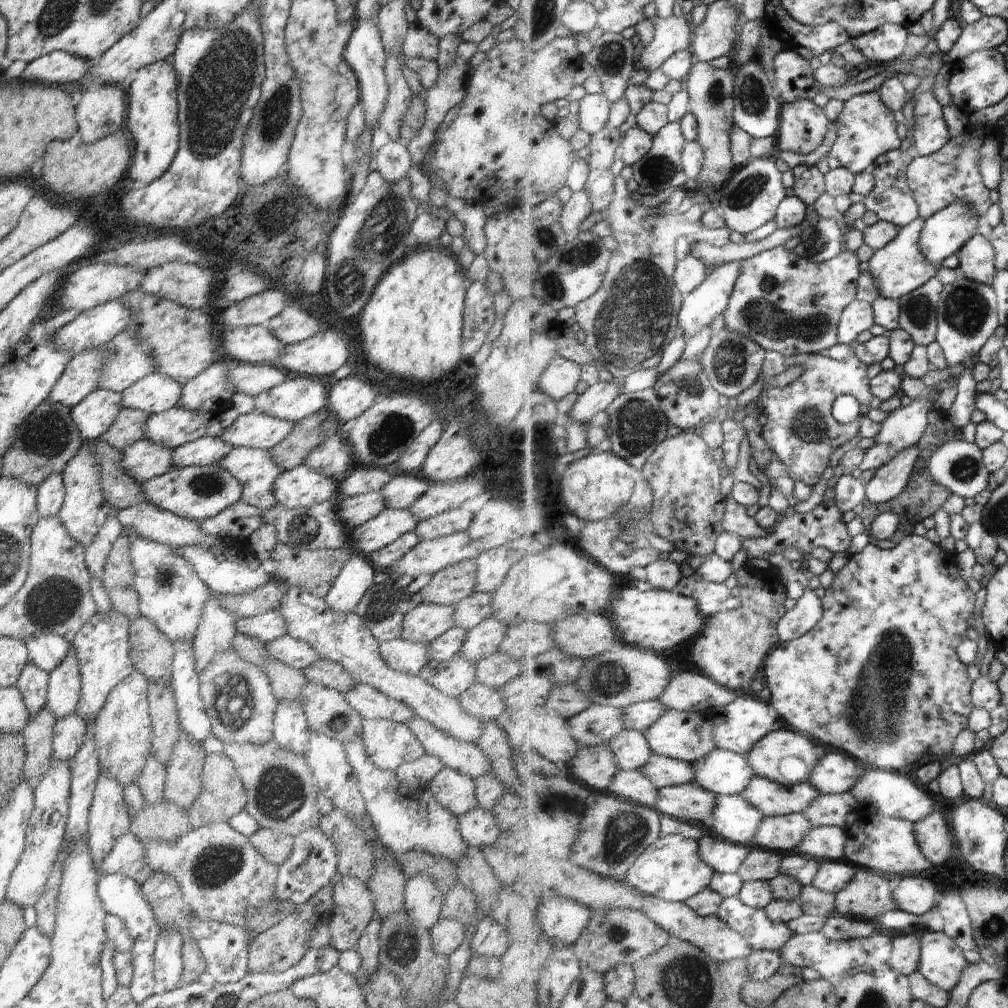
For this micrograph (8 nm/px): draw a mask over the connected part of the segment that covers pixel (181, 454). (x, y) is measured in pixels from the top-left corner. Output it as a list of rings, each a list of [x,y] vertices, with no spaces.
[[[202,437],[195,441],[171,449],[171,461],[174,468],[205,467],[217,464],[232,450],[232,445],[220,437]]]

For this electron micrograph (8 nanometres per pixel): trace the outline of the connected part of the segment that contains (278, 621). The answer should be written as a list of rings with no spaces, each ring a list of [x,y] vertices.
[[[272,610],[256,617],[236,619],[235,628],[239,634],[258,638],[264,645],[287,635],[282,614]]]

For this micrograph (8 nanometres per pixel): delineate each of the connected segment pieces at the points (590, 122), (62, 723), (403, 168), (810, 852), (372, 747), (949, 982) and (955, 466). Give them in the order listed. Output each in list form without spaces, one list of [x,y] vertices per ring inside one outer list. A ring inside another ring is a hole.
[[[586,93],[586,98],[580,98],[580,114],[578,114],[577,125],[587,130],[592,135],[604,130],[611,117],[611,102],[605,93]]]
[[[77,713],[57,719],[52,736],[53,757],[69,762],[84,743],[86,730],[86,720],[82,719],[82,716],[78,716]]]
[[[390,141],[374,155],[377,157],[377,171],[386,182],[395,183],[409,176],[412,164],[405,142]]]
[[[837,825],[815,827],[802,842],[803,855],[822,861],[845,860],[848,833]]]
[[[362,719],[360,736],[370,763],[380,770],[396,773],[402,764],[414,762],[425,754],[422,744],[410,732],[410,728],[402,723],[383,719]]]
[[[928,932],[924,936],[920,971],[939,988],[952,993],[970,968],[969,958],[946,932]]]
[[[962,438],[944,443],[935,450],[931,458],[930,472],[941,485],[953,491],[954,495],[963,496],[970,502],[990,487],[992,477],[992,473],[984,464],[984,450],[978,444],[966,442]]]

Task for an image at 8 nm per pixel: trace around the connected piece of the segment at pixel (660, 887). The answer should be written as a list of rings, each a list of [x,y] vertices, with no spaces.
[[[681,835],[662,836],[630,870],[628,881],[638,890],[668,901],[687,903],[711,887],[716,872],[704,861],[700,841]]]

